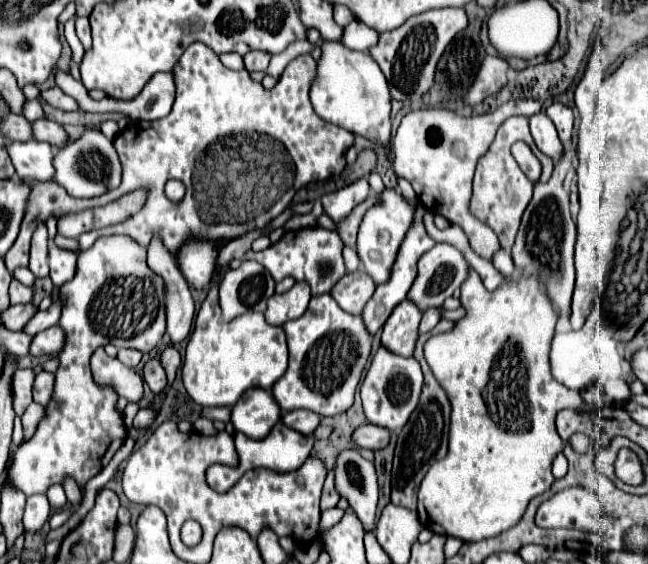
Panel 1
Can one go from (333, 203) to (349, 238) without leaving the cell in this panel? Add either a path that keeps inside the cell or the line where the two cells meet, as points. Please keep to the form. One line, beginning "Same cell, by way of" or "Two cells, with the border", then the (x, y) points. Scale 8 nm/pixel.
Two cells, with the border (336, 222), (348, 216), (358, 204), (361, 204), (369, 197), (371, 192)

